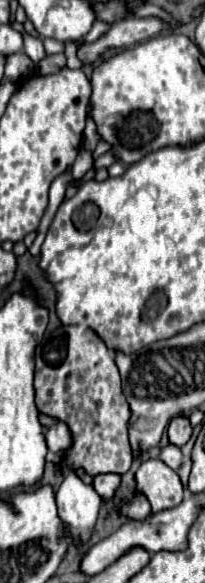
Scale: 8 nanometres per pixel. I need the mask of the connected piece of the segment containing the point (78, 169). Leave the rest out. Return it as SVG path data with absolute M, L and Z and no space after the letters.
M79 152L75 164L71 166L73 178L81 178L91 168L91 152Z

